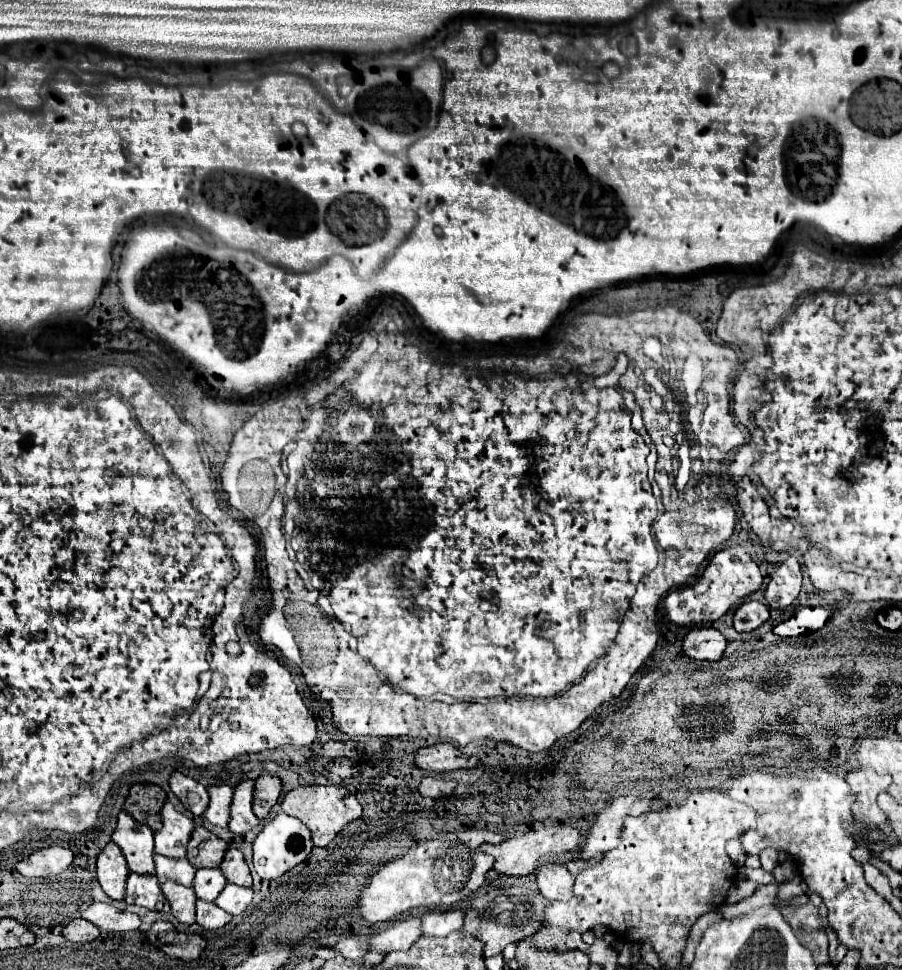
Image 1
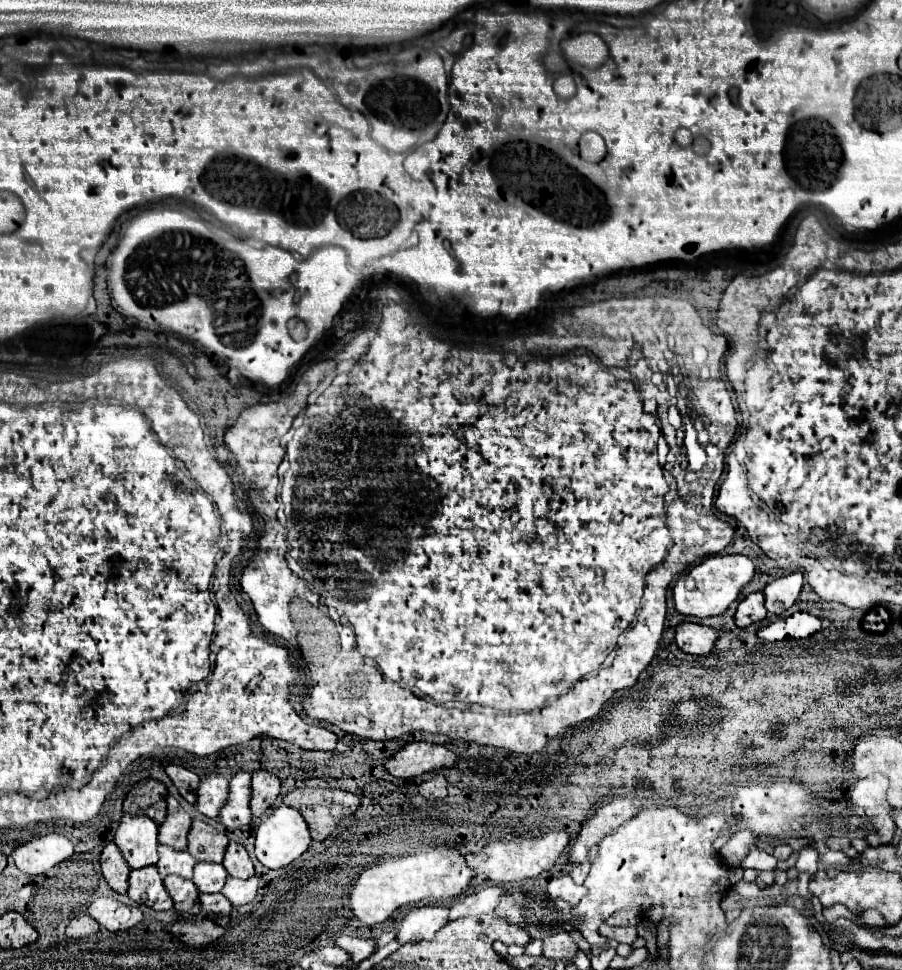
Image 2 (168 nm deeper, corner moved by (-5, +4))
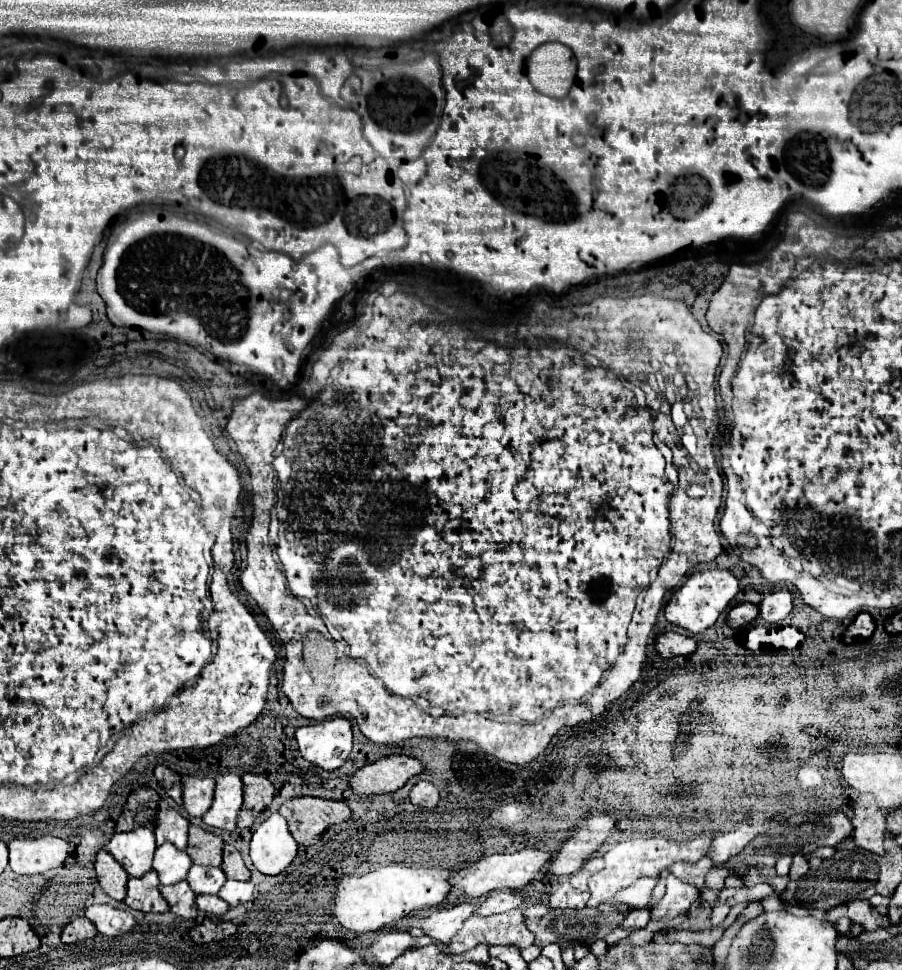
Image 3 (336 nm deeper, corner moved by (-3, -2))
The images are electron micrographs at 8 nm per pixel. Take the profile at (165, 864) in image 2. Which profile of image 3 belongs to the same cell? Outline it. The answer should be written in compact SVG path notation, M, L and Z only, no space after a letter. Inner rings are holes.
M164 842L156 848L154 854L154 870L158 872L158 878L162 884L176 884L180 880L186 880L186 874L192 866L192 860L186 852L180 852L170 842Z

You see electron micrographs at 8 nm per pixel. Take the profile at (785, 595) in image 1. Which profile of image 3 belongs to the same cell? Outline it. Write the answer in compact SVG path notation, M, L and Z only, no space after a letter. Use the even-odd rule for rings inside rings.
M776 590L772 594L766 594L760 602L760 616L764 622L776 624L782 622L792 612L792 594L784 590Z

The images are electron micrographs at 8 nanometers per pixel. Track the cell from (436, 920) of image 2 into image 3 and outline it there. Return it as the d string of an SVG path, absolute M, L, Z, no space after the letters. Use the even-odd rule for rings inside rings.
M458 904L452 908L444 908L440 912L432 912L430 916L424 918L422 930L426 936L448 944L450 938L460 930L462 922L468 916L472 916L472 912L474 912L472 904Z

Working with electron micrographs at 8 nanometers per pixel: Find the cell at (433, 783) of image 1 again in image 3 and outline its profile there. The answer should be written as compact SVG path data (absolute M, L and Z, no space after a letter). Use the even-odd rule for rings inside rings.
M420 780L420 782L410 790L410 800L412 800L412 804L416 804L416 806L432 808L432 806L438 804L440 794L438 794L438 790L434 788L434 784Z

